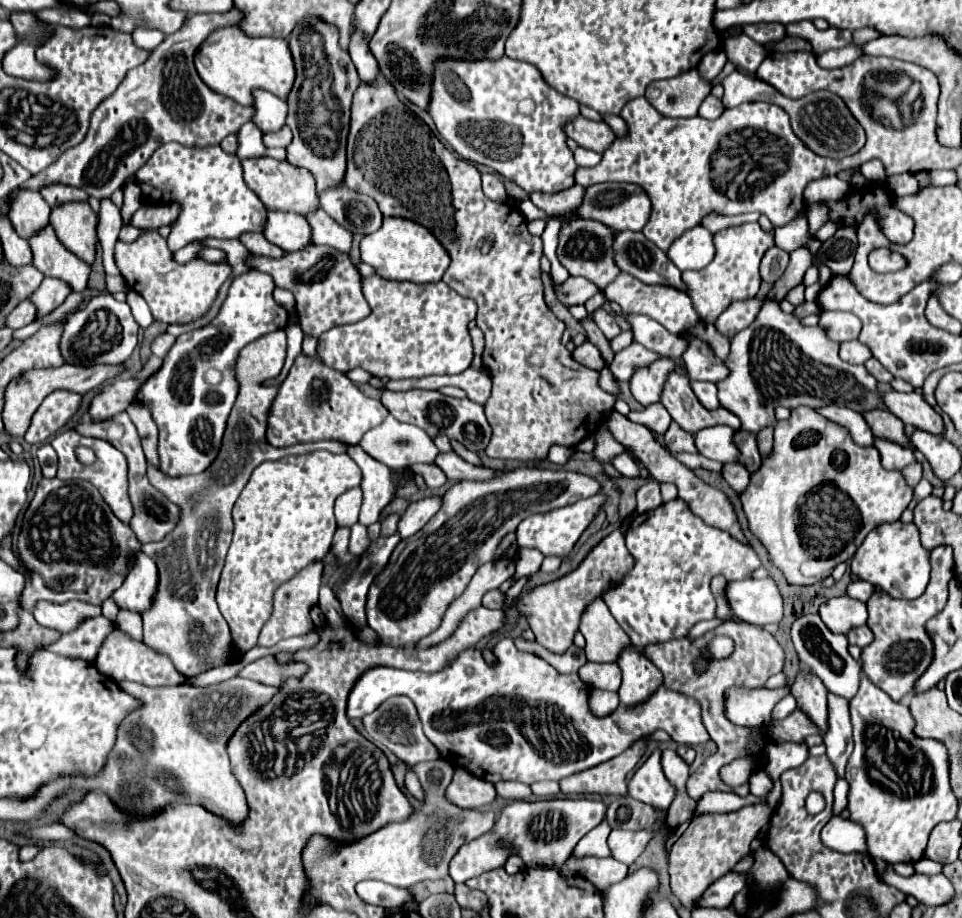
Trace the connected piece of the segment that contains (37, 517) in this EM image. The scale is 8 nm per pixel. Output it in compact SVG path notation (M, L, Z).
M44 477L34 499L24 509L16 551L28 569L20 607L32 611L38 601L66 603L78 599L102 605L122 585L140 543L132 529L114 517L90 481Z

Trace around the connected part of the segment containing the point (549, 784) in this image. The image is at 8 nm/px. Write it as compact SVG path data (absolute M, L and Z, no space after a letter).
M542 781L542 783L534 783L530 785L532 793L534 795L558 795L560 789L558 789L558 783L556 781Z

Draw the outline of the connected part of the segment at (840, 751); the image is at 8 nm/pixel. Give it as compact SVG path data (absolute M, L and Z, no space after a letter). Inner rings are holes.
M828 693L828 731L824 735L826 757L832 763L836 777L844 777L848 757L852 753L852 725L848 717L848 701Z

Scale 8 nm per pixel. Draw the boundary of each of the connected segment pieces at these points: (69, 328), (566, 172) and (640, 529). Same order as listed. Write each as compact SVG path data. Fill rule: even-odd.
M100 295L84 309L66 317L60 353L66 363L90 367L90 365L118 365L128 359L138 343L138 323L134 321L128 303L120 303L110 295Z
M506 55L498 61L440 61L436 63L428 113L432 115L438 133L456 153L460 153L460 157L490 167L504 179L520 185L526 193L558 193L574 185L574 171L578 165L574 153L570 153L566 145L566 133L562 127L568 119L580 113L578 103L546 85L542 73L530 63ZM528 101L534 105L532 109L526 109Z
M680 499L664 503L658 509L652 509L644 515L636 515L626 533L626 545L634 557L634 567L618 581L618 585L606 589L602 593L602 599L610 607L614 619L630 635L630 639L636 647L670 641L672 637L674 639L686 637L688 631L698 621L714 619L716 603L714 603L714 595L710 591L710 579L714 575L724 575L728 581L746 579L746 577L750 577L752 571L756 571L760 567L758 555L748 545L744 545L742 541L738 541L736 537L732 537L730 533L726 533L718 527L706 525Z

